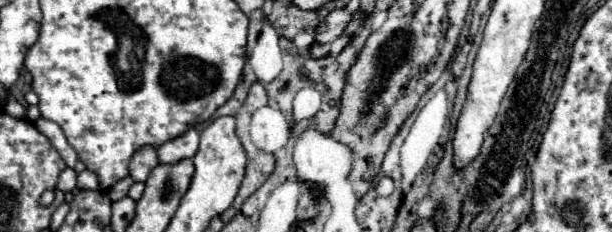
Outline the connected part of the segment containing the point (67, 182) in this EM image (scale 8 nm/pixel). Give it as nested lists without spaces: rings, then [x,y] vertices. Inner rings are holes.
[[[67,167],[65,171],[61,171],[59,181],[57,181],[57,187],[59,187],[61,191],[73,191],[73,189],[75,189],[75,169]]]

